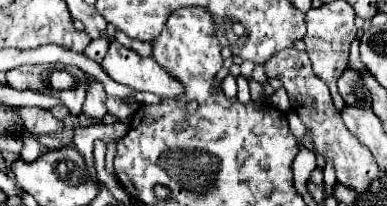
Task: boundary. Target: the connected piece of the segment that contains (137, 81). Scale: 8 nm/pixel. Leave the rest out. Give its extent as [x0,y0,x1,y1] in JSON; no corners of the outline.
[101,42,185,98]

